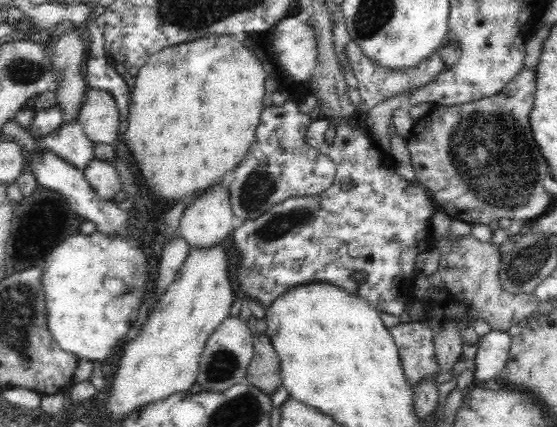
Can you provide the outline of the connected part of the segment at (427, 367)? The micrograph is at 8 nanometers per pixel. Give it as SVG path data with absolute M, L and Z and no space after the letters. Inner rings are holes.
M425 322L398 323L389 328L400 355L400 363L410 387L423 380L426 375L437 373L433 332Z

